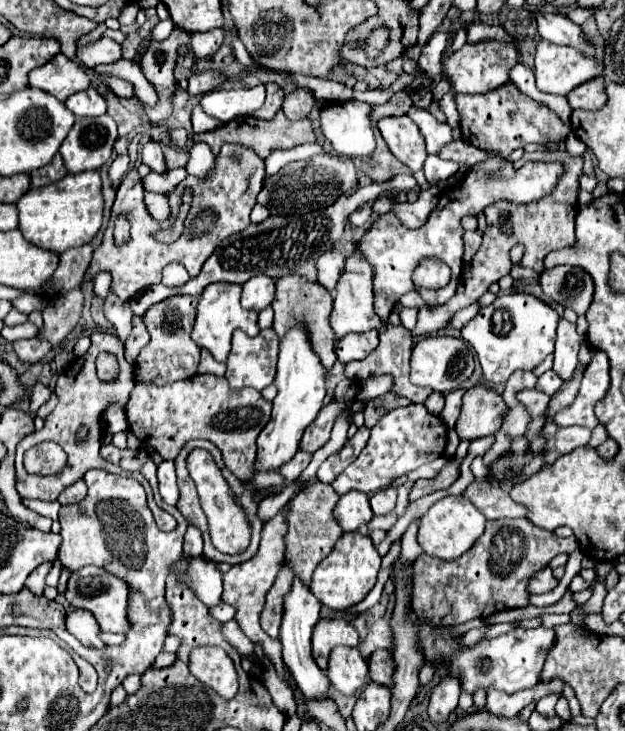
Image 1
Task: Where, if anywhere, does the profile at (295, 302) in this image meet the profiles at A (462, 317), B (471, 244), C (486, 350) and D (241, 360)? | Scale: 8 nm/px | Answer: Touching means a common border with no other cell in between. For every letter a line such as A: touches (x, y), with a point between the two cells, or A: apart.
A: apart
B: apart
C: apart
D: touches (276, 332)

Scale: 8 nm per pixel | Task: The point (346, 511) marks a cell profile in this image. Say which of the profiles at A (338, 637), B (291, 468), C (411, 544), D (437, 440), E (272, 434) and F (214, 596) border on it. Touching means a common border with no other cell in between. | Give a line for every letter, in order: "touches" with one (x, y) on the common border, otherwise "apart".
A: apart
B: apart
C: apart
D: touches (356, 490)
E: apart
F: apart

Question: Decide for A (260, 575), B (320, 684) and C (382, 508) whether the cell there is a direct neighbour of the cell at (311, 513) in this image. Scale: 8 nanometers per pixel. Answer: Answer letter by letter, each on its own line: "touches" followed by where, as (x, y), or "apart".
A: touches (286, 532)
B: touches (302, 578)
C: apart

